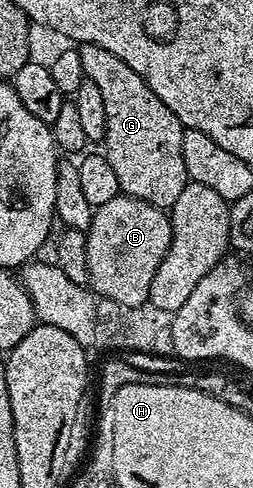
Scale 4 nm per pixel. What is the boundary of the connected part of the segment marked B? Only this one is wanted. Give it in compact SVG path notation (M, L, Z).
M119 193L115 200L96 207L91 228L85 231L87 240L88 285L98 299L114 301L118 308L138 308L149 301L148 292L156 269L171 246L170 215L158 206Z

